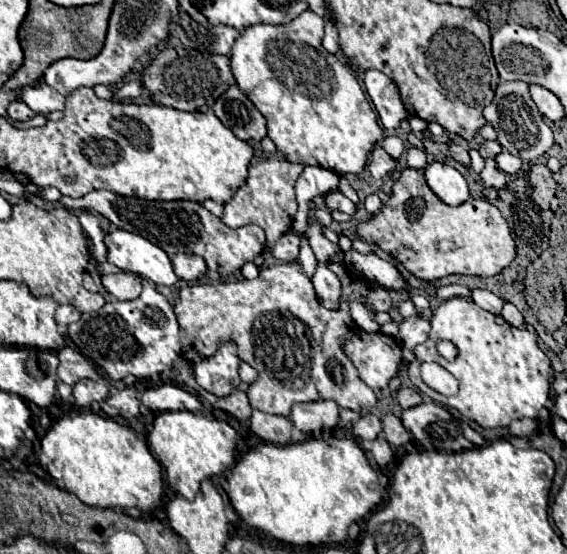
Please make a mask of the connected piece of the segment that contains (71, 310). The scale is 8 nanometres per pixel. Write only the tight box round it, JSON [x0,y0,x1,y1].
[55,305,79,325]

